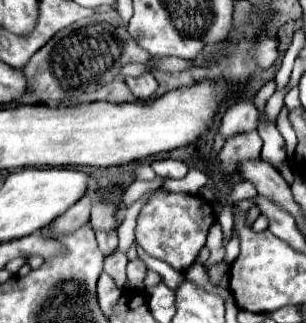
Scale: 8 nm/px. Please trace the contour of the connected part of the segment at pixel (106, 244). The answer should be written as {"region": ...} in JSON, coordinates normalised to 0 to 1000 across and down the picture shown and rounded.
{"region":[[[317,712],[310,731],[317,731],[324,768],[330,768],[330,780],[337,780],[343,793],[363,786],[363,780],[382,768],[382,712],[350,712],[350,718]]]}

